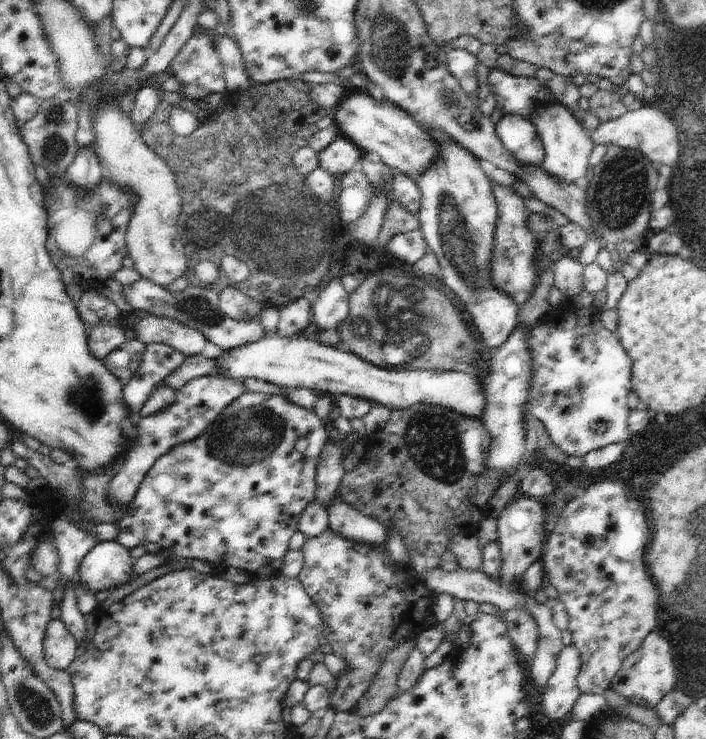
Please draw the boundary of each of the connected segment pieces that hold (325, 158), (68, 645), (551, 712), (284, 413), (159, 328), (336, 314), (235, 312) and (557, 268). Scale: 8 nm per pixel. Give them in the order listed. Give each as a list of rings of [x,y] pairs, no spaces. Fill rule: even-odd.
[[[337,136],[323,152],[317,154],[319,168],[329,172],[333,178],[347,176],[347,172],[359,168],[363,152],[349,142],[345,136]]]
[[[49,620],[43,634],[43,660],[49,668],[67,672],[69,664],[79,656],[75,640],[69,636],[61,620]]]
[[[571,644],[563,646],[557,656],[555,670],[539,694],[543,714],[549,720],[559,720],[561,716],[567,716],[575,706],[577,698],[581,696],[581,690],[577,688],[577,676],[581,668],[581,652]]]
[[[243,392],[229,408],[223,408],[221,416],[197,440],[171,448],[147,470],[127,516],[115,524],[119,528],[117,544],[129,550],[157,544],[175,558],[207,560],[209,564],[217,564],[235,552],[235,568],[271,576],[283,568],[289,542],[299,532],[299,518],[315,502],[315,472],[325,442],[329,438],[315,412],[303,410],[281,396]]]
[[[147,316],[139,320],[137,324],[129,324],[129,326],[131,330],[135,330],[137,340],[141,340],[145,346],[147,344],[167,344],[173,350],[181,352],[183,356],[191,356],[191,354],[199,356],[207,344],[205,336],[199,330],[183,326],[167,318]]]
[[[333,278],[325,288],[319,288],[311,302],[311,322],[321,330],[335,330],[349,314],[349,296],[341,278]]]
[[[227,286],[219,292],[219,310],[231,320],[255,318],[255,316],[259,316],[261,308],[265,308],[265,304],[249,300],[235,286]]]
[[[575,254],[563,256],[553,264],[553,286],[557,286],[567,300],[573,298],[583,290],[583,270],[585,266],[579,264]]]

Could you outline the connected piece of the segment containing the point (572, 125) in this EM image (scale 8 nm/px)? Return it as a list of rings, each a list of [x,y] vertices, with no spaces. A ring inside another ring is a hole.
[[[555,102],[551,106],[545,106],[543,110],[539,110],[531,122],[535,124],[535,130],[543,142],[543,150],[545,150],[545,160],[541,164],[541,168],[551,174],[555,180],[559,182],[569,182],[575,184],[579,180],[583,180],[587,176],[587,158],[591,154],[593,142],[587,130],[581,128],[581,124],[577,122],[577,118],[573,118],[565,106],[561,102]]]

